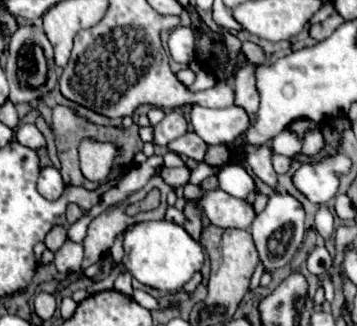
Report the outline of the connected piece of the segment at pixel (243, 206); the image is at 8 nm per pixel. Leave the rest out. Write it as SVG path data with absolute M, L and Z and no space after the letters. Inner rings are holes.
M190 182L186 183L183 188L184 198L202 207L206 217L222 229L226 227L248 229L256 217L254 207L247 204L246 199L232 197L219 188L204 191L199 185L193 185Z

